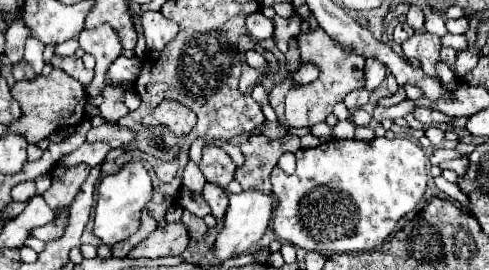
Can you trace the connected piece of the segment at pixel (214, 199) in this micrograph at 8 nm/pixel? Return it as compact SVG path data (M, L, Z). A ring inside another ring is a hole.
M206 182L204 200L208 202L208 206L212 210L212 216L216 220L222 220L224 214L226 214L226 208L228 208L228 194L226 194L226 190L220 188L220 186L216 186L216 184Z

